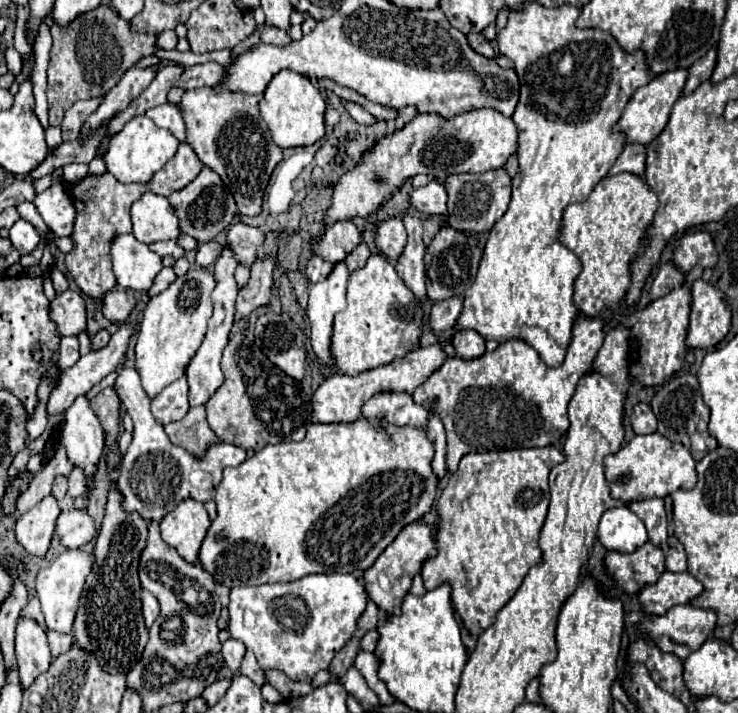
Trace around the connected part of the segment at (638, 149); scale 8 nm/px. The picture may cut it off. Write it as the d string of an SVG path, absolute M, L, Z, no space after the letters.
M627 143L623 153L619 155L619 159L615 161L615 165L611 167L609 175L615 175L615 173L635 173L639 177L645 175L645 145L639 145L639 143Z

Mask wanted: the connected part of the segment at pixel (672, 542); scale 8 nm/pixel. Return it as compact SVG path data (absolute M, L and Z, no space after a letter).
M671 535L661 549L665 551L669 571L687 571L687 555L685 555L685 549L677 537Z

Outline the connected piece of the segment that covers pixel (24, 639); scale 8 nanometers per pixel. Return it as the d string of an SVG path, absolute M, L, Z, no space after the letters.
M29 619L17 621L15 655L17 655L17 665L19 665L21 687L29 689L33 681L41 673L45 673L51 663L47 635L35 621L29 621Z

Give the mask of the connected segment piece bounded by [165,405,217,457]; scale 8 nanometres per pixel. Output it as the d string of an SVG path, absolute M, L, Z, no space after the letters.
M203 405L189 409L189 413L183 419L165 425L165 433L169 435L171 443L189 449L197 457L203 455L203 451L209 443L217 441L215 433L209 429L209 425L205 421L205 407Z

